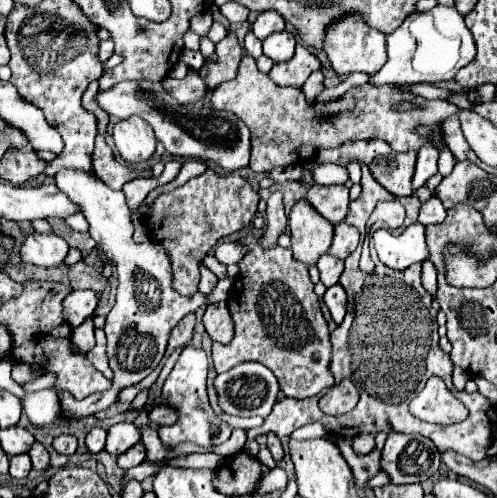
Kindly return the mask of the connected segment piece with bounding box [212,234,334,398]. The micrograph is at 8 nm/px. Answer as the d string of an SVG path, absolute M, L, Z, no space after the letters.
M248 234L240 239L248 247L244 258L238 262L240 274L236 276L236 284L228 296L228 310L236 324L236 334L232 344L214 344L212 358L216 372L228 372L236 364L242 362L260 362L272 370L278 380L280 390L290 398L310 398L322 392L324 388L334 386L334 378L330 376L330 332L328 324L322 316L318 296L314 294L314 284L310 282L308 268L300 266L300 262L292 262L292 252L280 246L262 248L258 237Z

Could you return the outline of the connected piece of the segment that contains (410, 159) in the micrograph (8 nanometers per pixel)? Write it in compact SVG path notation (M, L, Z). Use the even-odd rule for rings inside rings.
M356 140L356 142L344 142L342 146L338 148L322 148L318 152L318 164L324 164L324 162L334 162L334 164L344 164L352 158L358 158L360 162L366 160L368 168L374 172L374 178L390 192L394 194L396 198L400 196L412 196L414 190L412 190L412 176L414 176L414 164L416 164L416 152L414 150L408 150L404 154L394 154L394 150L382 142L382 140Z

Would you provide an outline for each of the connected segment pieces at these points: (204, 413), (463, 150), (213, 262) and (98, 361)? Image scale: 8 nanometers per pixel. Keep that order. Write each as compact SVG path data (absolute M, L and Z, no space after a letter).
M186 346L182 350L180 358L176 360L170 376L166 378L166 382L162 386L162 396L168 398L170 406L180 412L180 420L174 426L158 428L158 434L160 434L160 440L164 442L164 446L174 448L180 442L194 442L194 444L200 444L200 446L214 446L214 444L222 444L230 438L232 430L222 420L216 418L214 410L208 404L206 372L208 372L206 352L202 348Z
M448 116L446 120L442 120L440 122L440 132L442 132L442 138L444 138L446 146L450 148L450 152L454 154L456 160L470 160L474 164L480 164L478 156L472 152L472 148L468 146L468 142L462 136L458 116Z
M207 255L202 262L218 277L218 279L227 277L227 266L220 264L220 262L218 262L218 260L216 260L213 255Z
M96 330L96 346L88 352L88 360L110 380L112 378L112 370L108 366L108 356L106 356L106 336L104 330Z

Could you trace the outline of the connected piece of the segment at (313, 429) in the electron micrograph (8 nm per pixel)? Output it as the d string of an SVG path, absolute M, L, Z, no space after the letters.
M314 422L314 424L308 424L308 426L302 426L302 428L294 430L292 438L296 438L296 440L302 440L302 438L324 438L326 434L328 434L326 426Z

